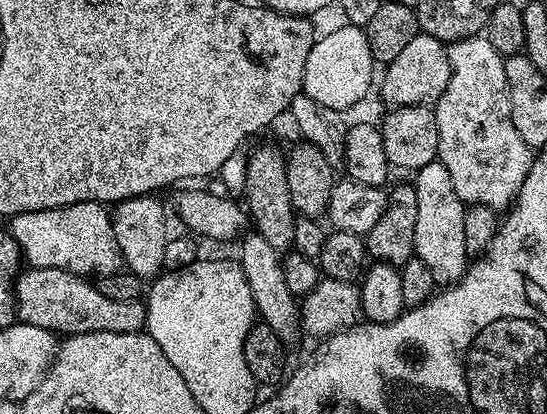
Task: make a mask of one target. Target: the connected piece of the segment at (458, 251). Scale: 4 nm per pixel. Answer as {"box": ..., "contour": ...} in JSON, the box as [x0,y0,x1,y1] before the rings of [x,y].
{"box":[413,159,469,286],"contour":[[[438,159],[414,170],[413,184],[417,191],[417,231],[415,256],[429,266],[436,286],[456,285],[467,273],[469,254],[465,247],[465,202],[453,191],[453,179]]]}

